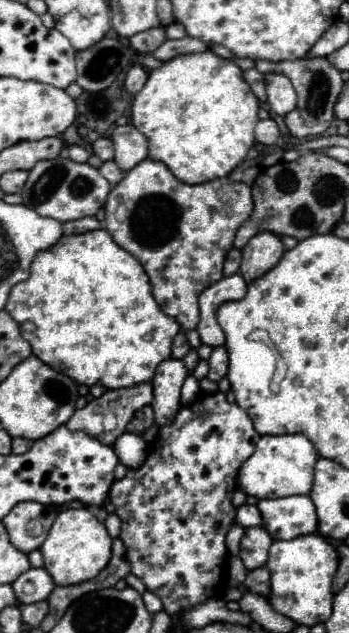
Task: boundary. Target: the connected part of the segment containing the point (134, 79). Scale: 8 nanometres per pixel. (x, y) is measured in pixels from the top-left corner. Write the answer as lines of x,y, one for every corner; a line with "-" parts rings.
133,64
129,70
127,70
127,78
125,78
125,90
129,94
137,94
147,82
147,72
143,70
143,66
137,66

